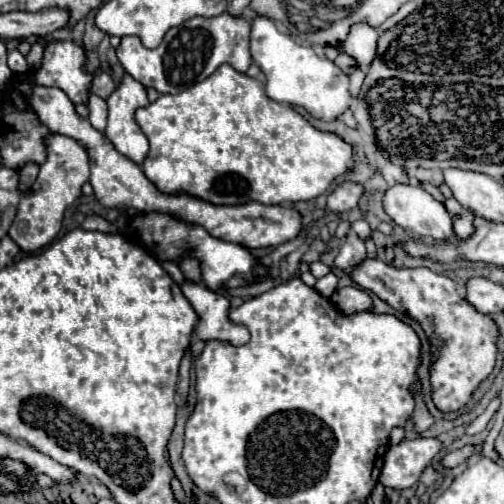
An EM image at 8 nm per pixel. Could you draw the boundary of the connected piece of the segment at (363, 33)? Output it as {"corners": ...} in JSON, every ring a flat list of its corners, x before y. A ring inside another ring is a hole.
{"corners":[[360,23,352,27,348,39,342,43,342,49,348,55,352,55,362,69,366,69,376,57,376,41,378,41,376,29]]}

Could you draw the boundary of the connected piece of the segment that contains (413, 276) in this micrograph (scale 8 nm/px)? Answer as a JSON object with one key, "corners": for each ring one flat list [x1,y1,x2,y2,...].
{"corners":[[366,257,350,269,348,277,362,289,376,293,392,309,410,315,422,325,432,353,436,355,436,361,430,367,432,401,442,413,460,411,496,365,498,325,492,317,476,311,464,297,460,297,450,277,438,275,426,267,394,269,378,257]]}

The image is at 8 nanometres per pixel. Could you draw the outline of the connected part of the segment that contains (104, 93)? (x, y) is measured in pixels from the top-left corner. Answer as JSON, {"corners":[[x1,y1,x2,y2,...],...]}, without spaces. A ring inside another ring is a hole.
{"corners":[[100,71,98,75,94,75,94,81,92,81,92,91,96,95,100,95,102,99,108,99,108,95,114,91,116,83,112,81,110,73,108,71]]}

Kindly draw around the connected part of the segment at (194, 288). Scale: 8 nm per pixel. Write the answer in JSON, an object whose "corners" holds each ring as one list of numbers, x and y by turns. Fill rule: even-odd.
{"corners":[[184,281,182,293,198,313,198,323,194,329,198,339,204,341,220,339,232,345,244,345,250,339,250,333,244,327,230,323,228,319,230,303,226,297,206,289,204,285,190,281]]}

